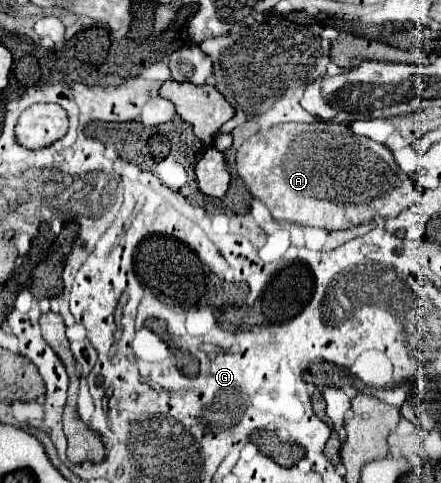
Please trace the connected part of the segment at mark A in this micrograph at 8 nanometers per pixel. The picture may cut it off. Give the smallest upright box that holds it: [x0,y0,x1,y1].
[237,124,421,230]

